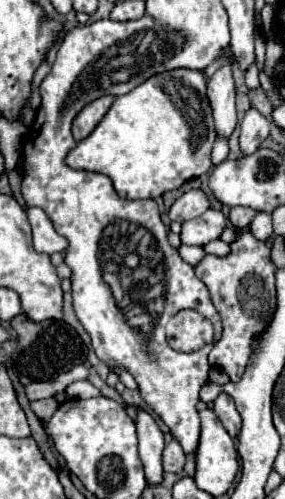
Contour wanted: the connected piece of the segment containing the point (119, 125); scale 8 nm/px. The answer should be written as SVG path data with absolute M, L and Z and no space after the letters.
M171 70L151 76L147 82L139 84L129 94L117 96L105 118L97 128L69 152L67 164L71 168L91 170L105 174L113 180L113 186L121 198L159 198L169 190L177 190L191 178L205 174L211 164L211 148L217 138L213 128L211 106L207 100L207 80L197 70Z

